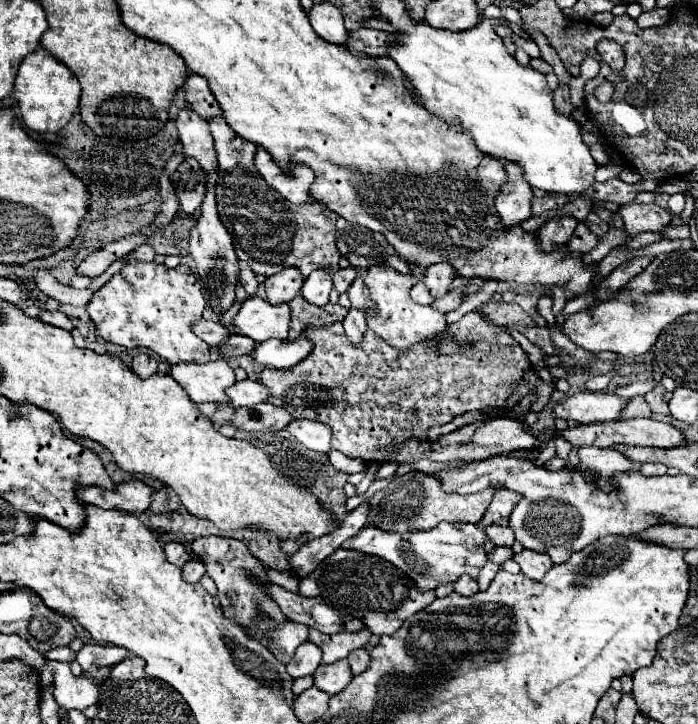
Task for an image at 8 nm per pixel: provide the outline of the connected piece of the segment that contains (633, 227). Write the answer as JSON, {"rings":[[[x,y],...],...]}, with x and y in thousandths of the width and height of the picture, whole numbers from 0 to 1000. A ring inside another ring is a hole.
{"rings":[[[894,282],[888,290],[900,326],[911,326],[917,320],[948,323],[954,312],[963,309],[963,293],[946,287],[940,282]]]}

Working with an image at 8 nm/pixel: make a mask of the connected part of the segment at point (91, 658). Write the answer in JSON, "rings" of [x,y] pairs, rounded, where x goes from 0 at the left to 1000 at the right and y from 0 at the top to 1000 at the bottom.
{"rings":[[[120,890],[117,898],[109,903],[109,914],[117,920],[123,931],[146,920],[163,920],[178,909],[183,909],[183,901],[178,895],[146,892],[146,890]]]}

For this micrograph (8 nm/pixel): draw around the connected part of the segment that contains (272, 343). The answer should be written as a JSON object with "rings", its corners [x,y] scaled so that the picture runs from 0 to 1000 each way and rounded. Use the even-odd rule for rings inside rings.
{"rings":[[[430,461],[424,470],[381,470],[372,472],[364,483],[364,497],[378,503],[378,506],[390,506],[390,508],[418,508],[424,503],[430,503],[430,497],[436,497],[436,492],[441,492],[447,486],[447,472]]]}

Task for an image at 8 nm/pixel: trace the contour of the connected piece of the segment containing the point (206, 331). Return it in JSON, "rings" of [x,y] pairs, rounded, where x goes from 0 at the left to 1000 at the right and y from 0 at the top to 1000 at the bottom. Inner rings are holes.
{"rings":[[[295,439],[284,442],[275,450],[275,456],[284,467],[289,467],[301,479],[304,477],[317,477],[330,463],[324,450],[312,448],[312,445],[304,445],[304,442],[295,442]]]}

